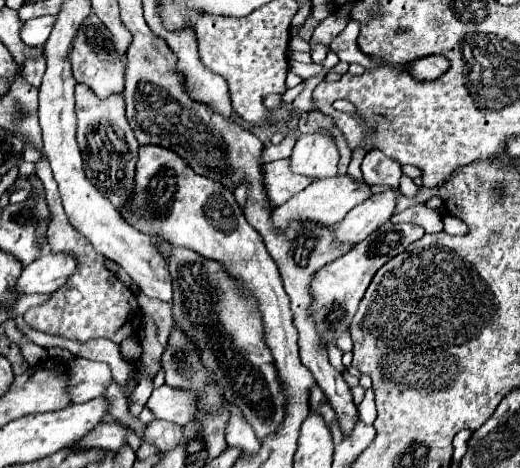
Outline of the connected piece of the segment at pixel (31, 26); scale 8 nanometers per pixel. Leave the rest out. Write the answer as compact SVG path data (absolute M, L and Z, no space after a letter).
M36 17L26 21L22 29L22 41L32 47L42 47L50 37L50 31L54 29L54 23L56 17Z

